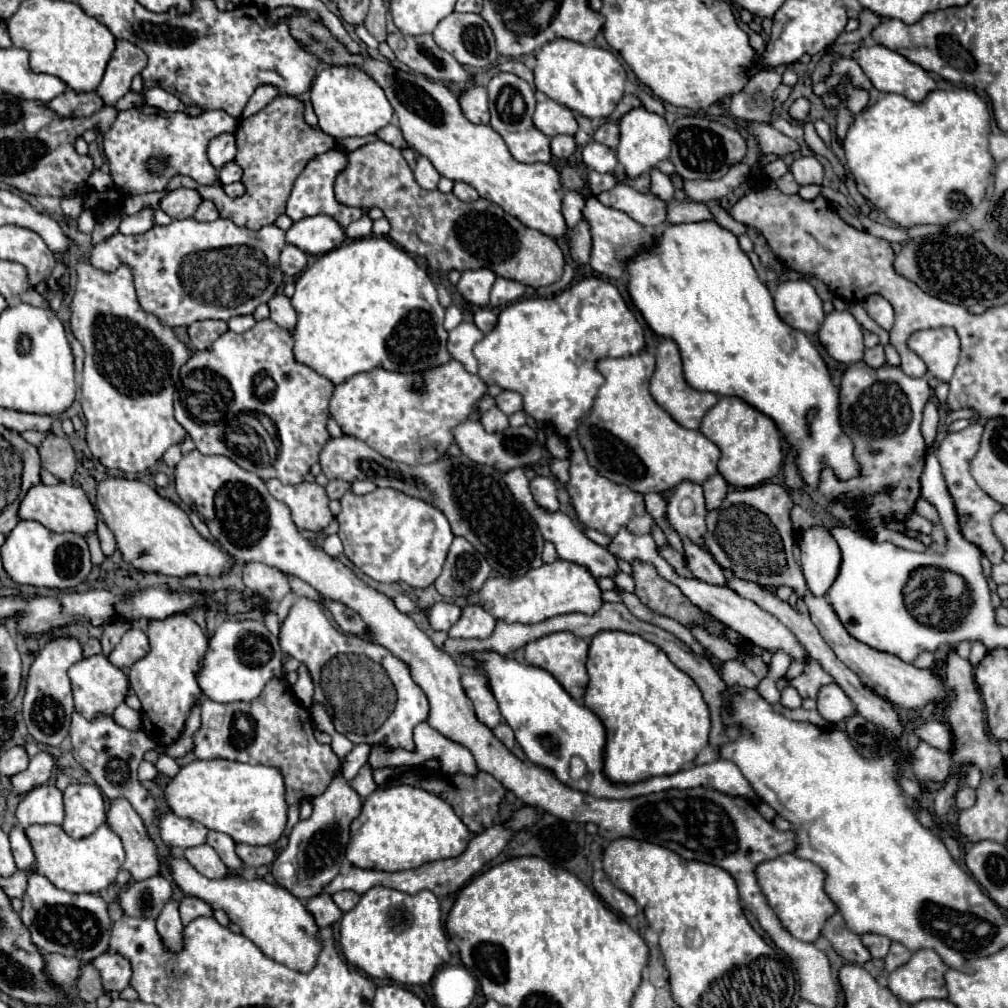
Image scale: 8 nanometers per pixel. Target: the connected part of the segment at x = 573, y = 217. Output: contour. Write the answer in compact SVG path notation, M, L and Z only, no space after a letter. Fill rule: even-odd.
M565 192L561 212L563 212L563 218L565 218L569 230L573 230L573 228L577 226L577 222L583 218L583 216L581 216L583 202L585 202L585 196L581 196L581 194L577 194L577 192Z

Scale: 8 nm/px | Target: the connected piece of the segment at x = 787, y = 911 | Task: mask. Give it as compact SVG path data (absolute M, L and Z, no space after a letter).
M783 854L771 862L759 864L757 880L769 906L775 910L791 936L803 942L817 942L821 938L821 930L827 918L837 912L837 906L825 892L825 872L819 866L795 854Z

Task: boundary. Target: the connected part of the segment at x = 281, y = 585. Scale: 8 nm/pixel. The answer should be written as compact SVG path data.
M247 562L243 570L243 582L247 588L261 594L265 602L271 602L271 604L277 604L291 590L283 572L279 572L277 568L265 566L261 562Z

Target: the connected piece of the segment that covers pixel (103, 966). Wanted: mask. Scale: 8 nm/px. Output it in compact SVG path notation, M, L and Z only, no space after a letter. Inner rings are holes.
M105 952L105 954L97 956L91 964L99 972L101 982L103 982L103 988L107 992L113 992L113 990L121 992L125 986L129 986L131 966L129 966L129 962L123 956Z

